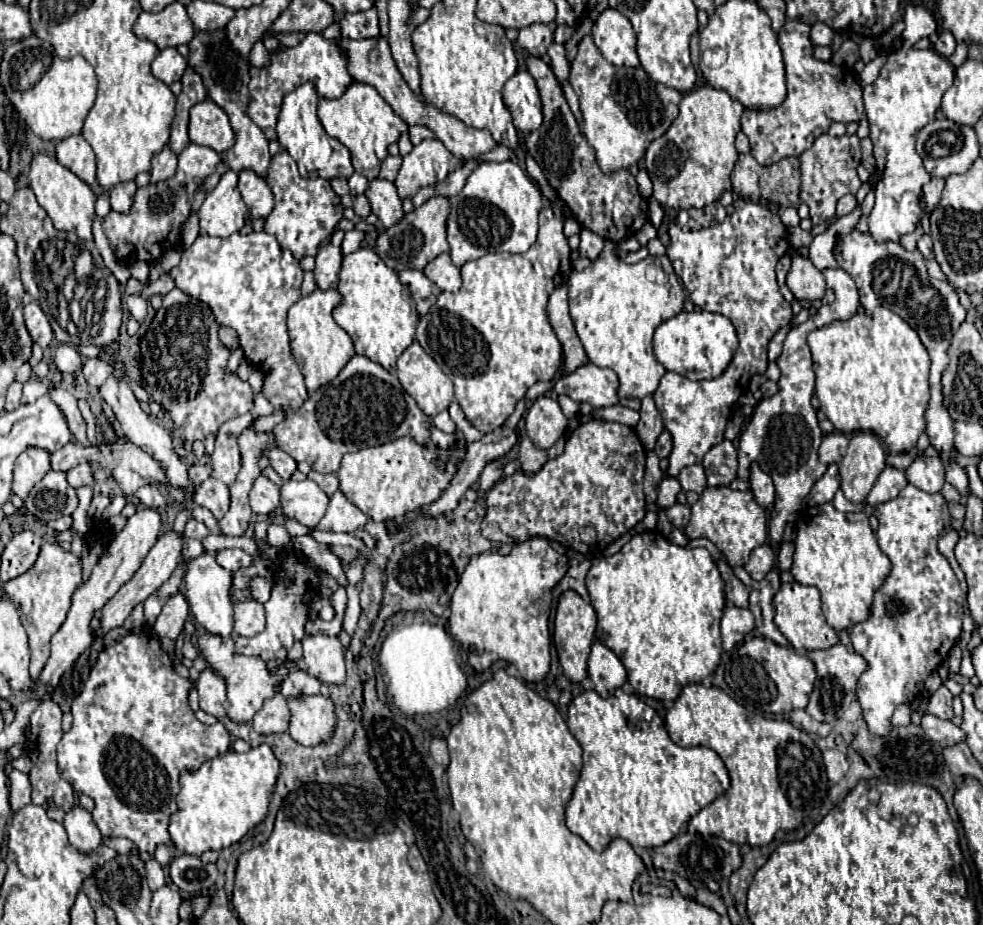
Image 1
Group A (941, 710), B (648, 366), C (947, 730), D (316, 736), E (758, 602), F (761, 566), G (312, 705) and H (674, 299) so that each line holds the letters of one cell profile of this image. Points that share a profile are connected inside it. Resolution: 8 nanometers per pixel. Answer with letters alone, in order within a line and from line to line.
A
B H
C
D G
E
F

